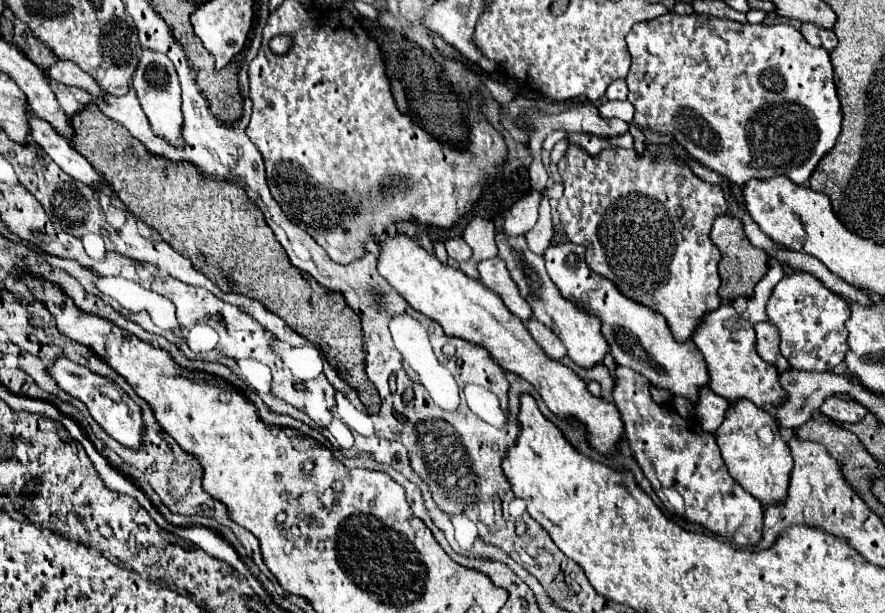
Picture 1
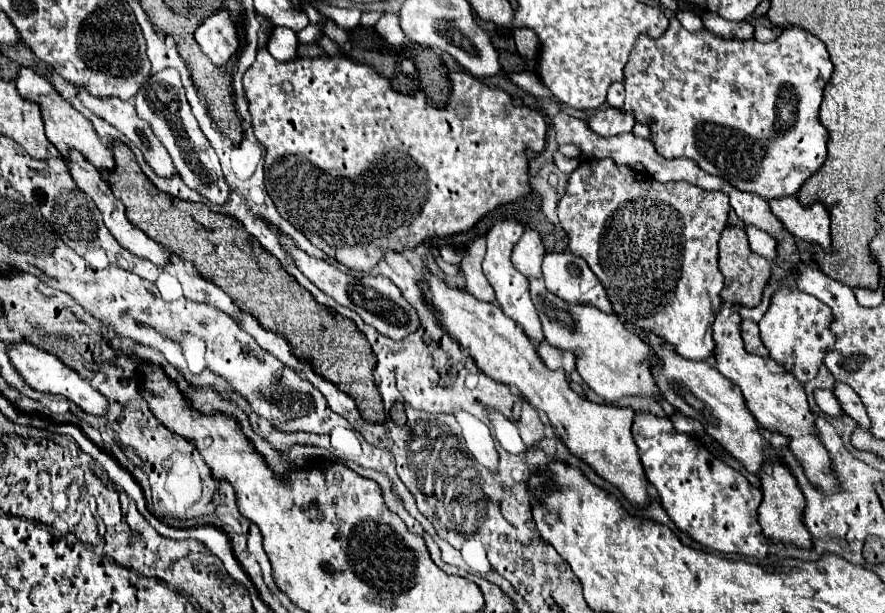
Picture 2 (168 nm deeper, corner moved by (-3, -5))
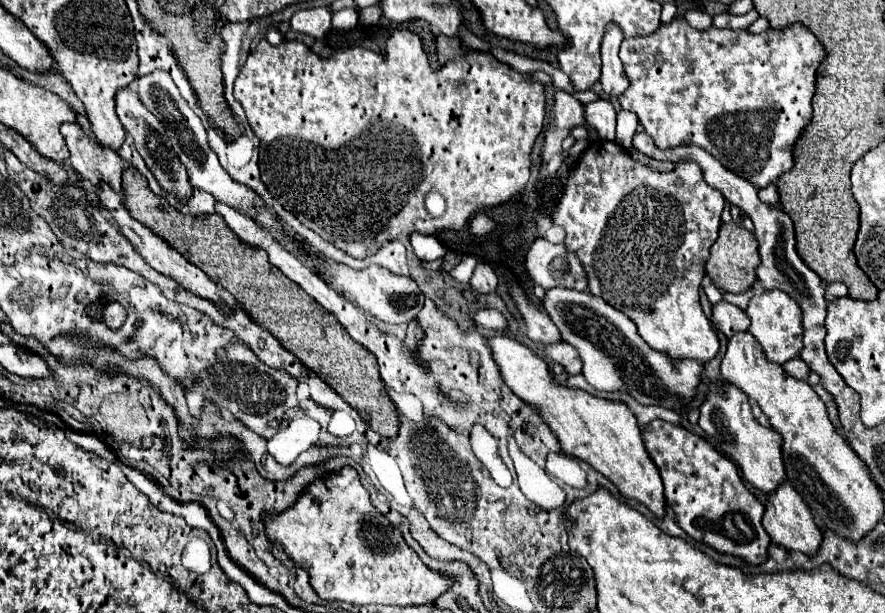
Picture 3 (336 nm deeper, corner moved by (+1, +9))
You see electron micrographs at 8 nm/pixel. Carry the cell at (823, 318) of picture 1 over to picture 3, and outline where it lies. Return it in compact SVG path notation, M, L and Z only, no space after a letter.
M777 290L763 292L761 296L753 296L749 300L745 314L751 320L747 332L753 334L753 338L761 344L769 360L777 364L785 364L787 360L799 356L801 352L801 308L797 308L797 302L791 296L785 296L785 292L777 292Z

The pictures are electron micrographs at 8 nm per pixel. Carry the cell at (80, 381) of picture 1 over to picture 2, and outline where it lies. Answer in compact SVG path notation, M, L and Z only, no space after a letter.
M17 344L15 348L9 348L9 358L11 358L13 366L17 368L17 372L23 376L23 380L31 388L35 388L39 392L59 394L59 396L75 402L87 414L93 414L93 416L105 416L107 414L107 408L109 408L107 398L99 390L95 390L87 380L83 380L73 368L63 364L61 358L57 358L55 354L49 354L49 352L45 352L37 346L31 346L31 344Z

